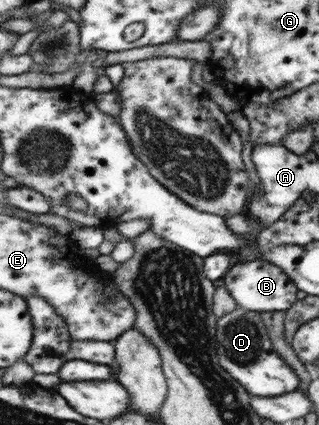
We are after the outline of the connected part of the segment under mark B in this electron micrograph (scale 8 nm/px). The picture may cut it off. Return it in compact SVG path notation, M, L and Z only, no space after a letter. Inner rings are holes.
M255 259L245 264L235 263L234 265L225 274L223 280L237 306L258 313L273 312L273 310L287 311L297 301L297 285L275 264L267 260Z

